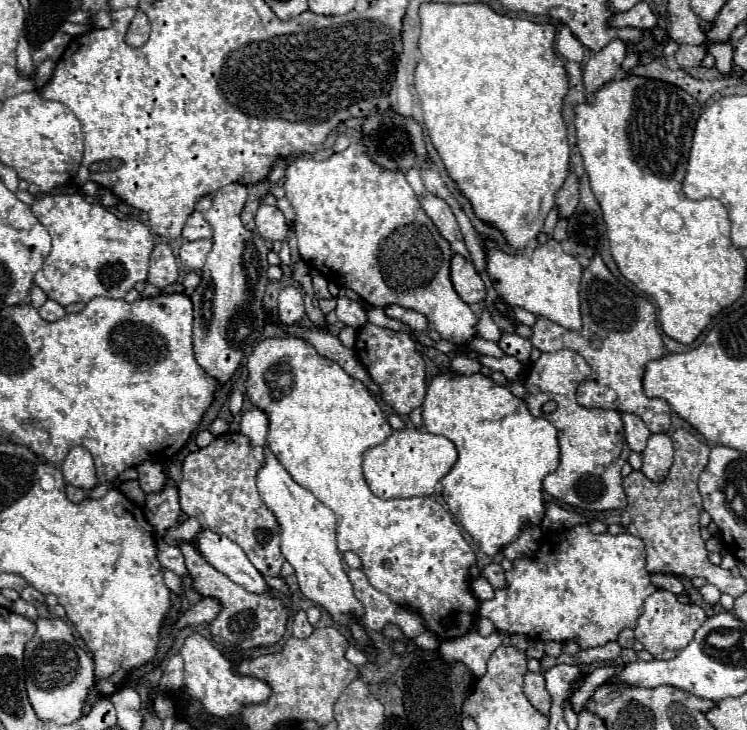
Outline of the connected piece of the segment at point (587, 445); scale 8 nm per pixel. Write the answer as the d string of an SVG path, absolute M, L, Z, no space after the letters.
M562 349L556 353L542 353L536 363L532 363L530 373L524 381L526 385L526 405L534 417L548 419L558 429L558 441L560 441L560 465L556 471L548 473L544 477L544 491L550 493L554 499L560 499L572 507L578 507L581 511L608 511L623 510L628 501L626 493L622 489L622 475L620 469L628 461L630 447L624 439L624 423L620 411L608 411L608 409L586 409L576 403L576 387L586 379L590 373L590 367L586 359L570 349Z

